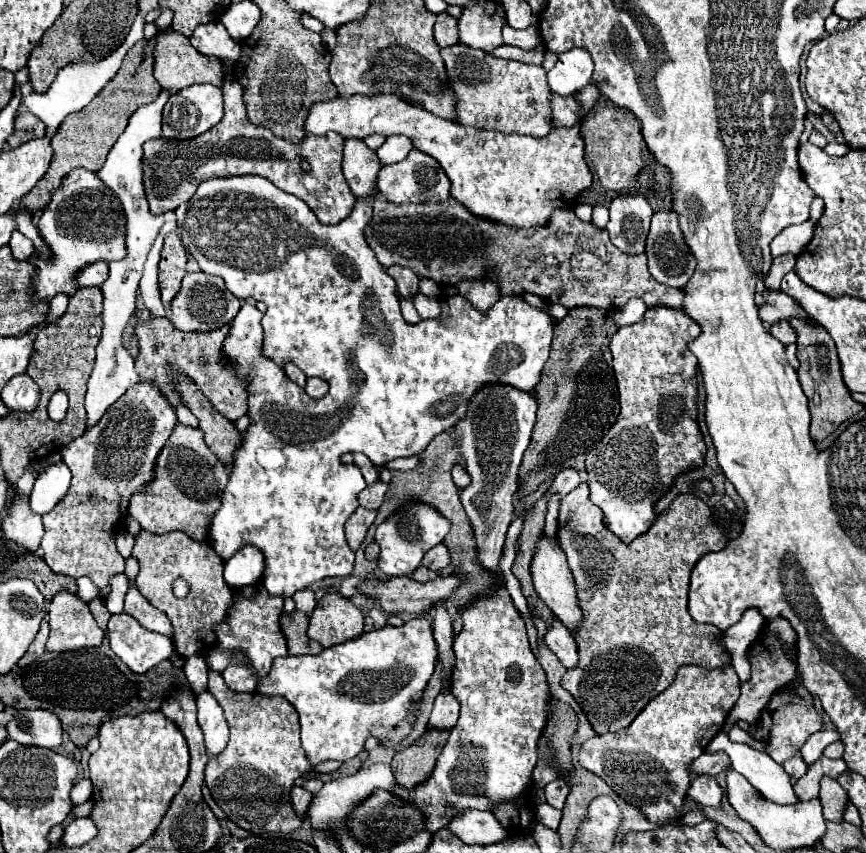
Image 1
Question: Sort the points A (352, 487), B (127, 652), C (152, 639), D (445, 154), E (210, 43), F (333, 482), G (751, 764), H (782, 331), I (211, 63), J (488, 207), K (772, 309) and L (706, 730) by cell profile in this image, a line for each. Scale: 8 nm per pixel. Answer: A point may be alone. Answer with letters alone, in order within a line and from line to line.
A F
B C
D J
E
G
H
I
K
L

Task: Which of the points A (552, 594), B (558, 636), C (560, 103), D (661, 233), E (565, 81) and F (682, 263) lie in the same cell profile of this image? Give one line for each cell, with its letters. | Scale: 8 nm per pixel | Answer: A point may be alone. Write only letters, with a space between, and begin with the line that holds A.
A
B
C
D F
E

